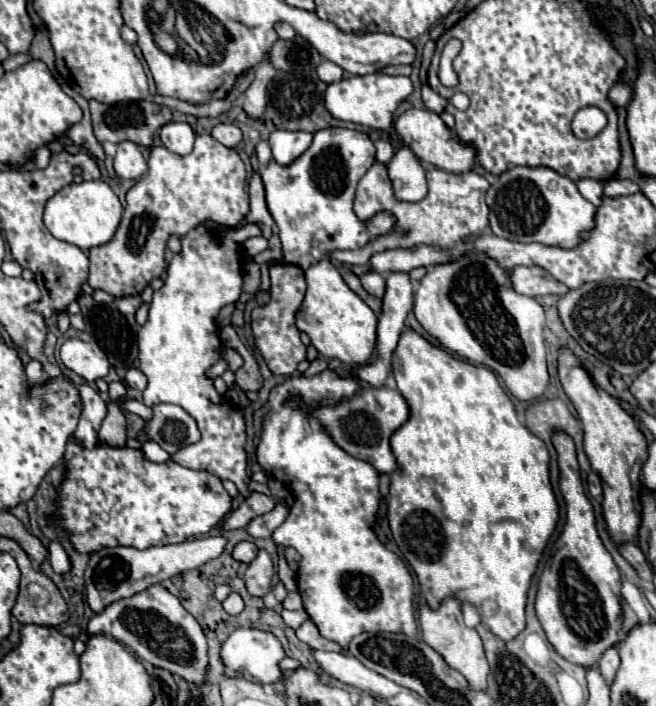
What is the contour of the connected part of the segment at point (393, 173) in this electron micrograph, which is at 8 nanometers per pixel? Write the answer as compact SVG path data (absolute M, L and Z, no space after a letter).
M401 146L393 160L387 166L389 178L393 182L393 190L397 200L401 202L419 202L427 194L425 168L409 150L409 146Z

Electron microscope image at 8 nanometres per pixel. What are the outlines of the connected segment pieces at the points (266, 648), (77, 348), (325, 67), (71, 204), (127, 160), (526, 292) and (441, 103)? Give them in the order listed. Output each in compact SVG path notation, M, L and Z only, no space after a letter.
M237 628L221 646L221 660L227 668L239 672L245 680L257 682L257 684L275 684L281 680L281 668L279 662L285 658L285 650L281 642L265 630L257 628Z
M67 338L59 350L59 356L69 370L79 374L87 382L95 382L109 372L109 360L95 340L83 342L79 338Z
M323 60L319 66L317 66L317 76L321 82L325 84L333 84L333 82L339 82L343 78L343 70L339 66L333 66L333 62L329 60Z
M91 180L81 184L69 184L47 202L45 226L57 240L69 242L81 250L89 250L93 246L103 246L113 238L121 222L121 212L123 206L107 182Z
M121 142L117 146L113 168L121 180L141 180L147 172L147 162L133 142Z
M515 266L513 270L509 270L509 280L513 282L513 290L517 294L523 296L539 296L539 294L557 294L563 296L569 288L561 286L561 282L557 282L555 278L549 278L549 274L545 274L545 270L541 270L539 266Z
M435 94L435 98L423 98L423 104L425 104L425 108L427 110L431 110L431 112L435 112L435 114L441 114L443 110L445 110L445 100L439 96L439 94Z

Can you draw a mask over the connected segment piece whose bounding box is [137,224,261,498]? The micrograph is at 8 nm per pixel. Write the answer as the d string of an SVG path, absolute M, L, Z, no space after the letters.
M245 224L233 230L225 230L221 240L213 240L211 232L203 226L191 230L181 240L181 254L175 254L169 262L165 284L155 290L149 318L141 326L137 342L139 342L139 370L147 376L147 388L143 390L143 404L155 406L161 402L169 402L175 406L181 406L187 414L191 414L197 422L197 428L201 432L201 440L181 448L173 454L173 462L187 466L191 470L205 470L221 480L231 480L241 496L249 496L249 488L245 484L247 480L247 452L245 452L245 418L235 404L225 400L213 386L213 380L207 376L207 370L221 358L221 340L219 340L219 326L217 326L217 314L223 306L237 302L243 286L241 278L241 244L249 236L261 236L261 228L255 224Z

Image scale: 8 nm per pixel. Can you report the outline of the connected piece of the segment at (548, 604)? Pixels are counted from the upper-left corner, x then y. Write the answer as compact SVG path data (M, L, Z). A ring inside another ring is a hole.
M557 434L557 438L553 438L553 446L559 454L559 484L561 494L567 502L567 522L557 540L553 560L547 562L539 578L535 612L545 630L547 640L561 658L583 668L593 668L597 666L603 652L607 648L617 646L621 640L621 574L597 534L593 508L583 492L583 484L579 478L579 464L577 456L573 454L573 442L569 442L565 434Z

